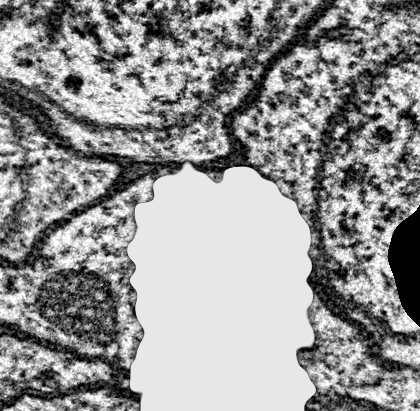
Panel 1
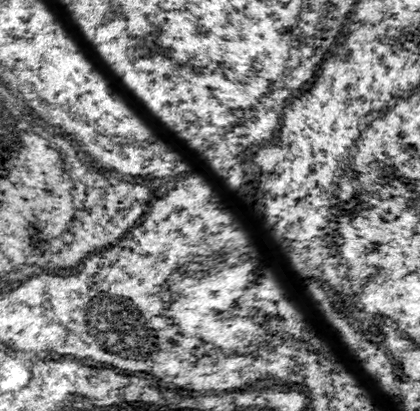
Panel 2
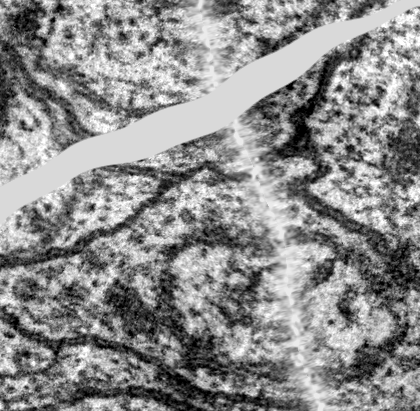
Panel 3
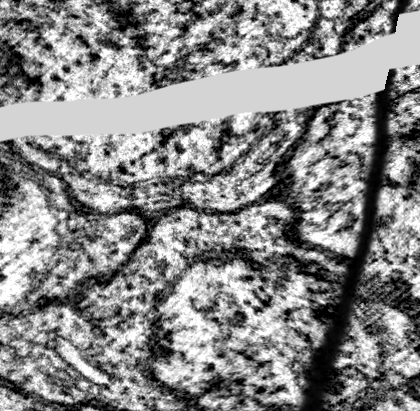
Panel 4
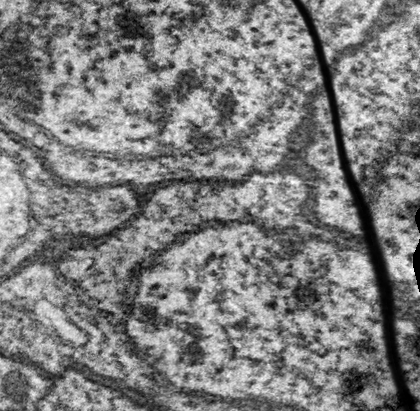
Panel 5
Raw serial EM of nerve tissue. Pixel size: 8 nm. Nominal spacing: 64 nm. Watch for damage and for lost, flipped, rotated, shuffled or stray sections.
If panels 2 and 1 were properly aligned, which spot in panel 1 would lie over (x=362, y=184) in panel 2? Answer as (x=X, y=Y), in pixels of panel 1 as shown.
(x=360, y=149)

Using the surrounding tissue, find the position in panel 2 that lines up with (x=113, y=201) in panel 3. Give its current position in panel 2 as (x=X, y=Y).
(x=103, y=216)

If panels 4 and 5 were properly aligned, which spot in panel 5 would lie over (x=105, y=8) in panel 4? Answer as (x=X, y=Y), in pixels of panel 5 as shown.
(x=115, y=19)

